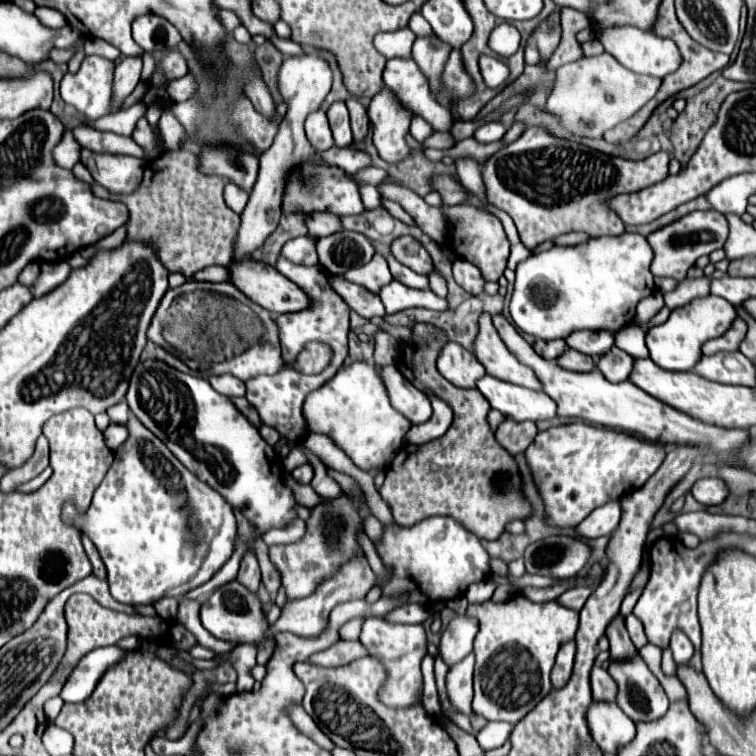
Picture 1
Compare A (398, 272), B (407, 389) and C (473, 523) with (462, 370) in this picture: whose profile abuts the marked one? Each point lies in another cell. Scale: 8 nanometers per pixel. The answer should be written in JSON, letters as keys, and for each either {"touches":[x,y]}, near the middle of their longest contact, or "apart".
{"A":"apart","B":"apart","C":{"touches":[444,376]}}

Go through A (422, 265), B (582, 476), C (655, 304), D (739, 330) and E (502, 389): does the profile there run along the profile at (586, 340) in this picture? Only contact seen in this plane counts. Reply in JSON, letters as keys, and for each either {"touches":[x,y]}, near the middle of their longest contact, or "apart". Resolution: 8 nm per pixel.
{"A":"apart","B":"apart","C":"apart","D":"apart","E":"apart"}

